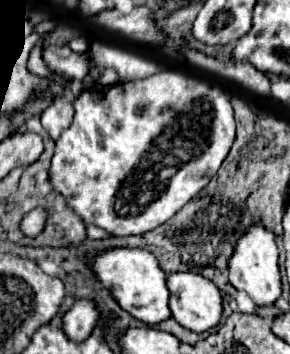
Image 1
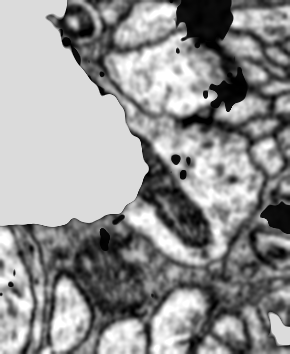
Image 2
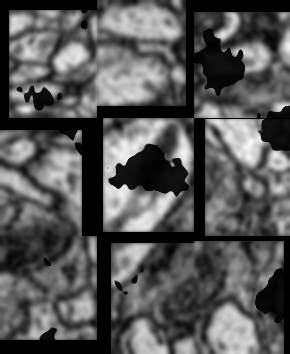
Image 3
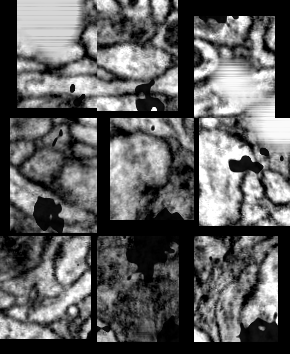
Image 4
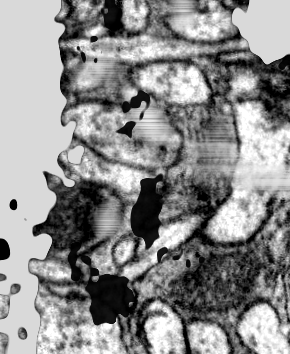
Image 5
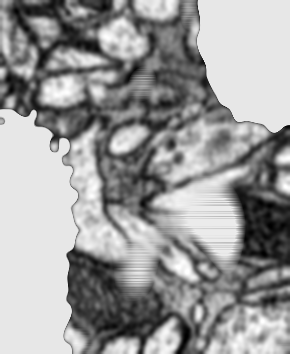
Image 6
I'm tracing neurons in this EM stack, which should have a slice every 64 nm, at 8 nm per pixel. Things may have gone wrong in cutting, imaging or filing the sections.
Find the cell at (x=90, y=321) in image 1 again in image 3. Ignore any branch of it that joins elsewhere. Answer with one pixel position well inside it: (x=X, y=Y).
(x=81, y=309)

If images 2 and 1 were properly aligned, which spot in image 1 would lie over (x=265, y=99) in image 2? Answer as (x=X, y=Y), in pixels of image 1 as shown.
(x=72, y=55)

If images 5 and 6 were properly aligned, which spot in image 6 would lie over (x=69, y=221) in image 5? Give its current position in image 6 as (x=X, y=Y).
(x=262, y=229)

